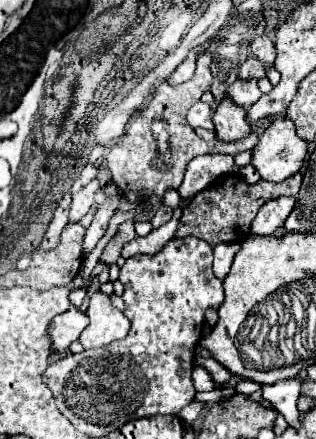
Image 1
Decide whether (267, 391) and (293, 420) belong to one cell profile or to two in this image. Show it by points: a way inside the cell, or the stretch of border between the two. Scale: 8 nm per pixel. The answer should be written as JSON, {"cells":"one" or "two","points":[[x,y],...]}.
{"cells":"one","points":[[289,395]]}

